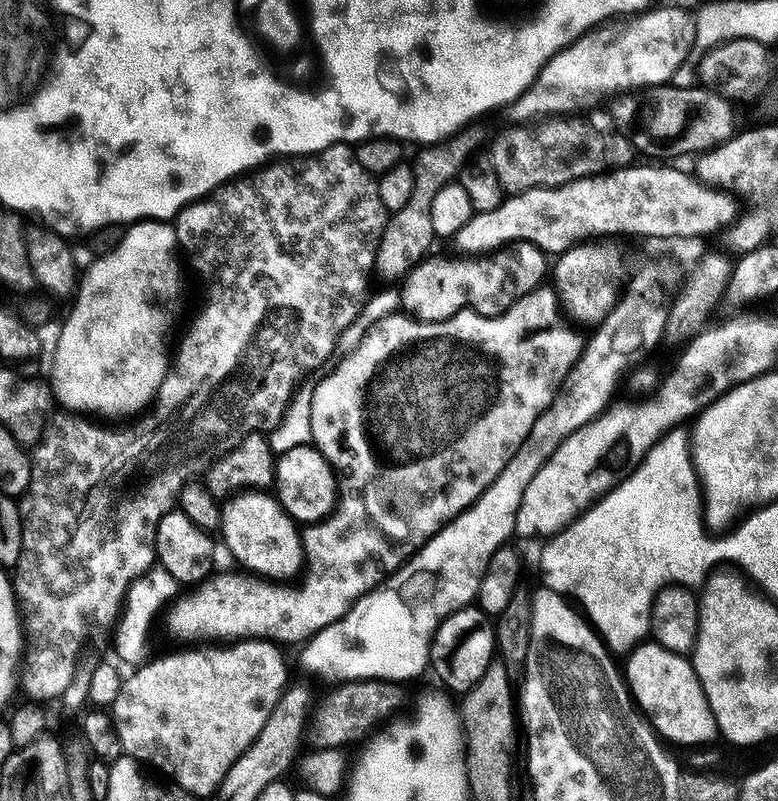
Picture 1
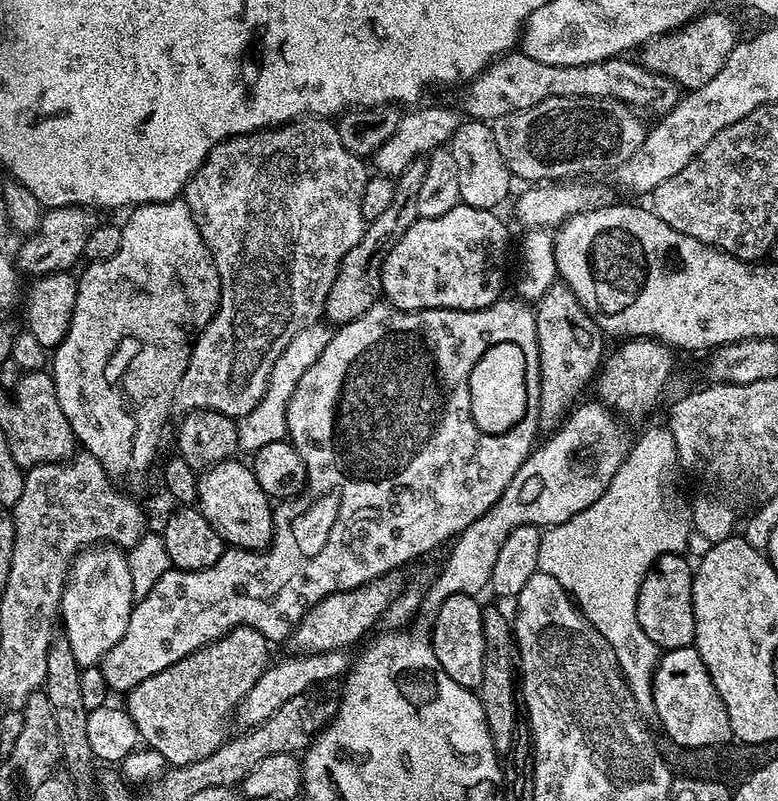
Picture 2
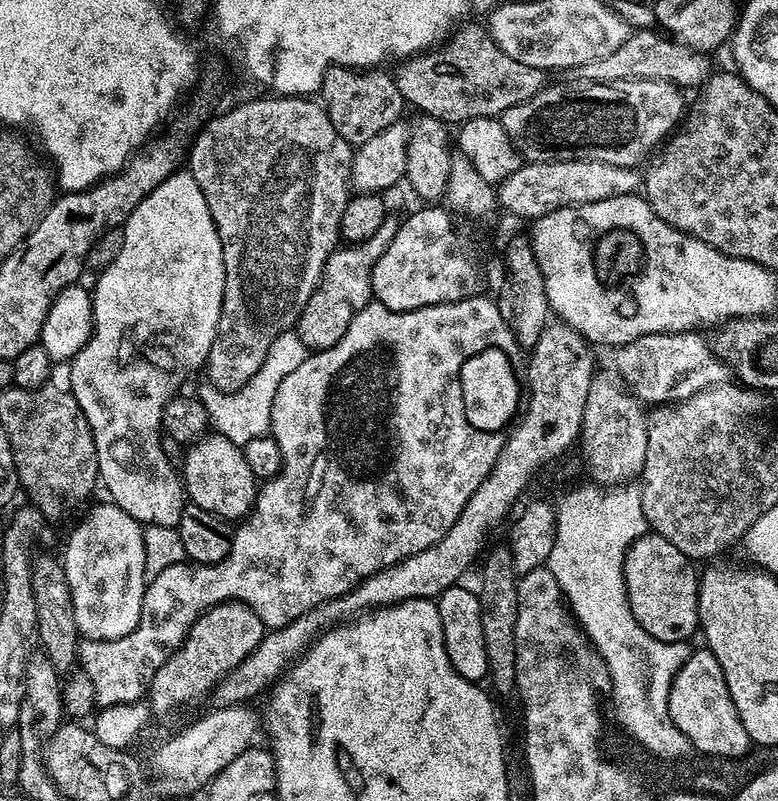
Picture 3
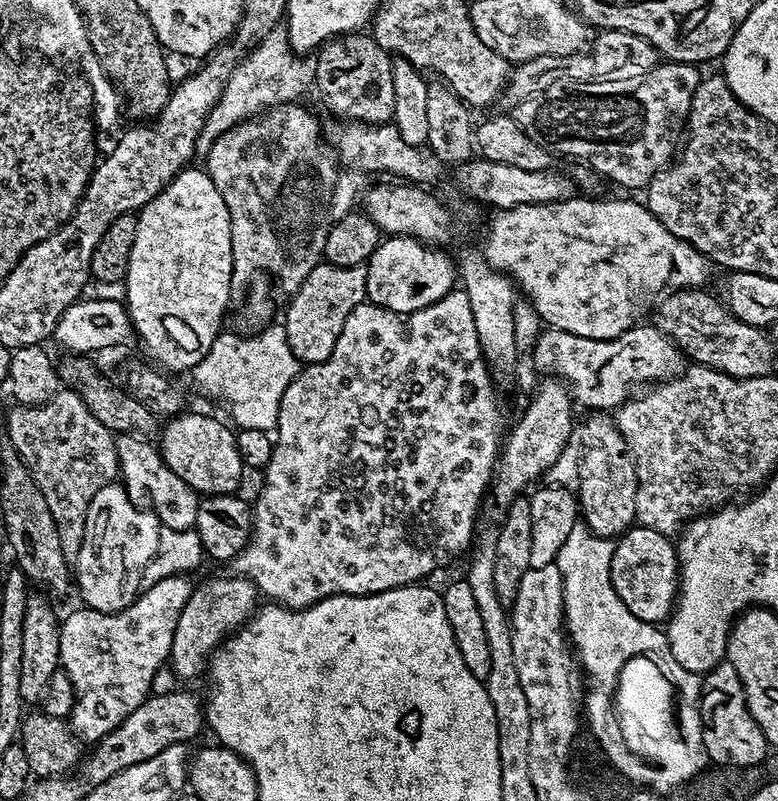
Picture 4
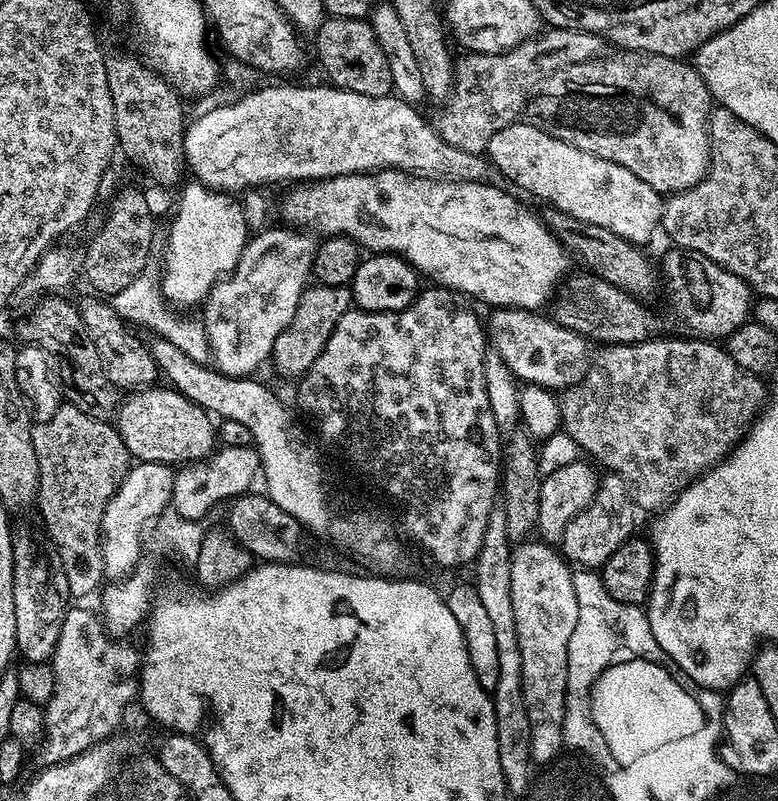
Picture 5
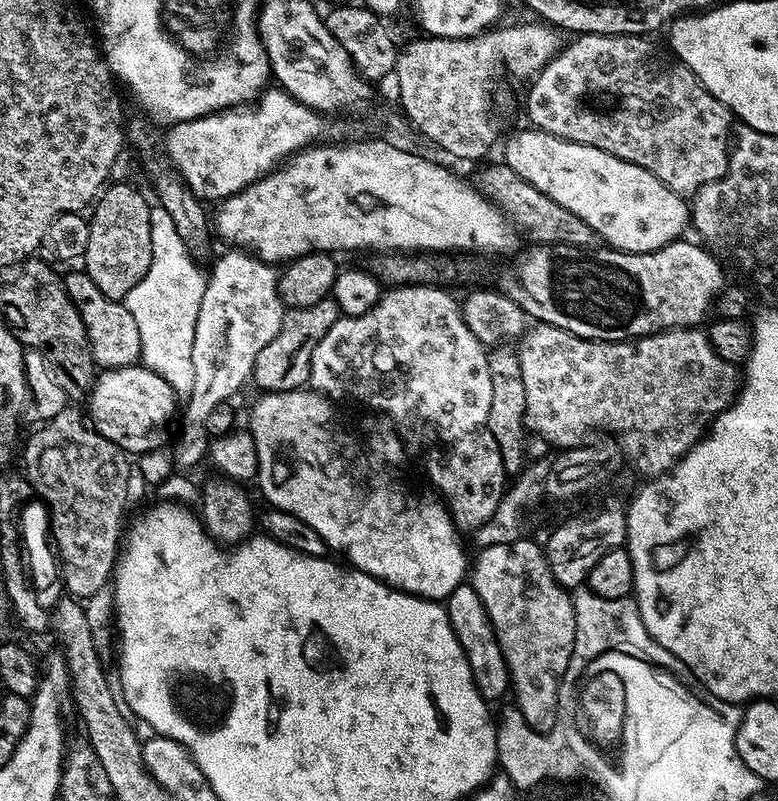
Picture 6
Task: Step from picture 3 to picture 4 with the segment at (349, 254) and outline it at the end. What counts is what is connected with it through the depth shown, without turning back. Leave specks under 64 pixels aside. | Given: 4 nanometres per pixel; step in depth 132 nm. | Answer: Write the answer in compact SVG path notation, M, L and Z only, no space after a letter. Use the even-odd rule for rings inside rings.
M321 262L310 270L310 274L306 274L302 286L291 293L289 300L292 301L284 312L282 323L286 330L286 342L290 342L290 350L294 350L294 358L301 365L326 362L326 358L334 354L334 346L338 342L338 334L342 334L346 318L350 318L357 306L365 303L367 273L367 267L362 264L343 268Z

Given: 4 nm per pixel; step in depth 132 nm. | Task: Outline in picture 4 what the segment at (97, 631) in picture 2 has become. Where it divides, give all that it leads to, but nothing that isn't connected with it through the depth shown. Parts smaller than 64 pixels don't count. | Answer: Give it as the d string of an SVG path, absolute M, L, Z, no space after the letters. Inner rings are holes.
M113 482L98 490L87 507L86 530L83 531L79 557L74 562L74 574L77 587L79 584L84 598L83 603L89 608L98 609L99 612L118 613L136 600L142 588L141 576L157 552L161 522L151 509L142 506L138 508L135 504L137 503L127 489L121 483Z

